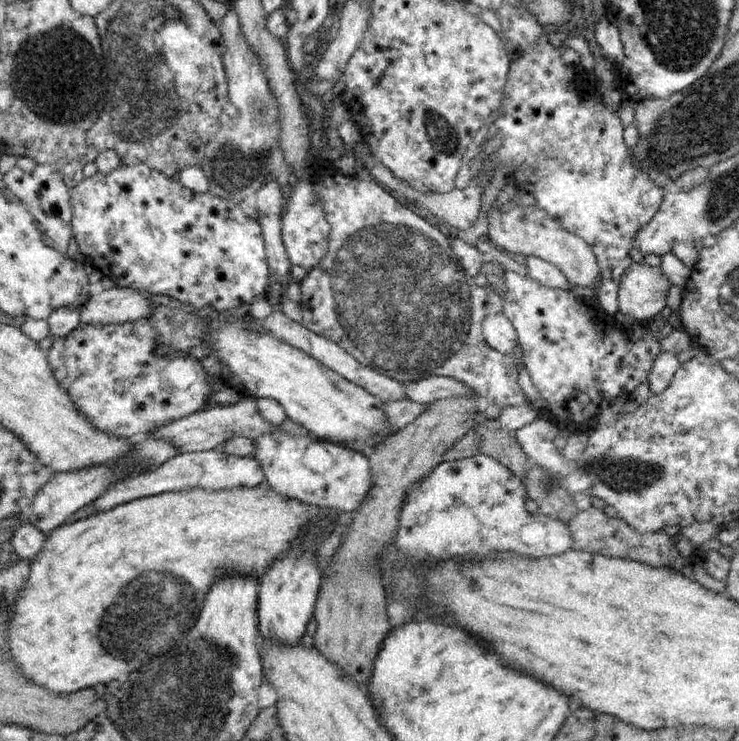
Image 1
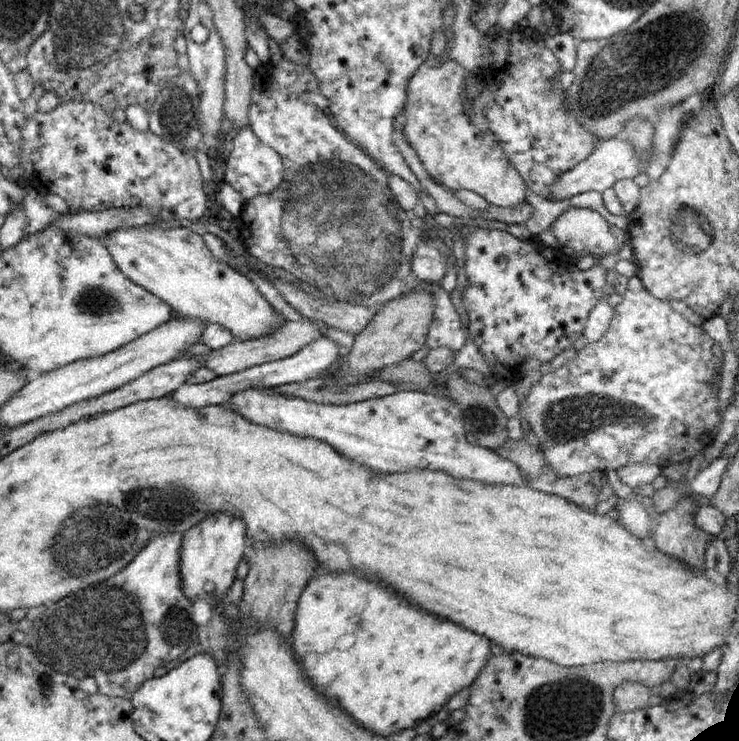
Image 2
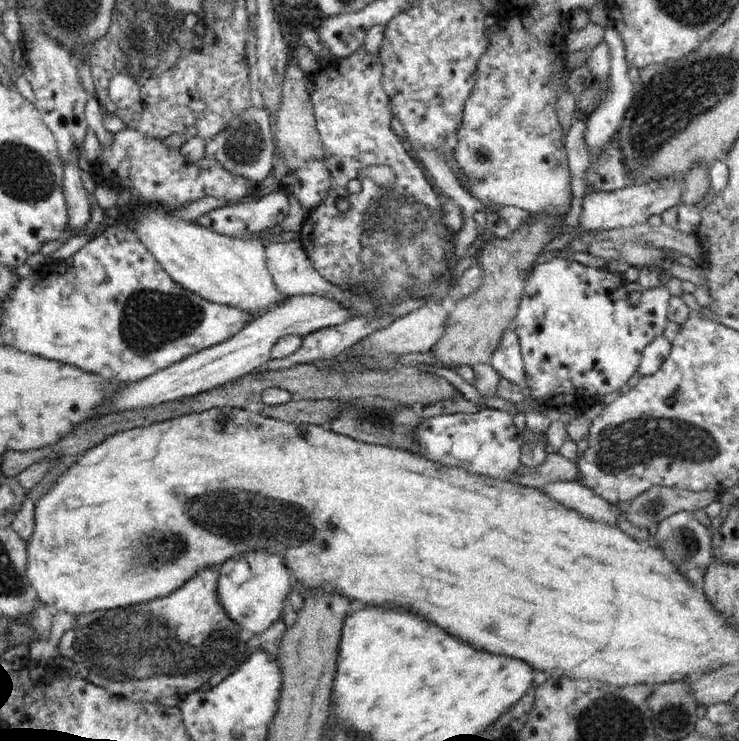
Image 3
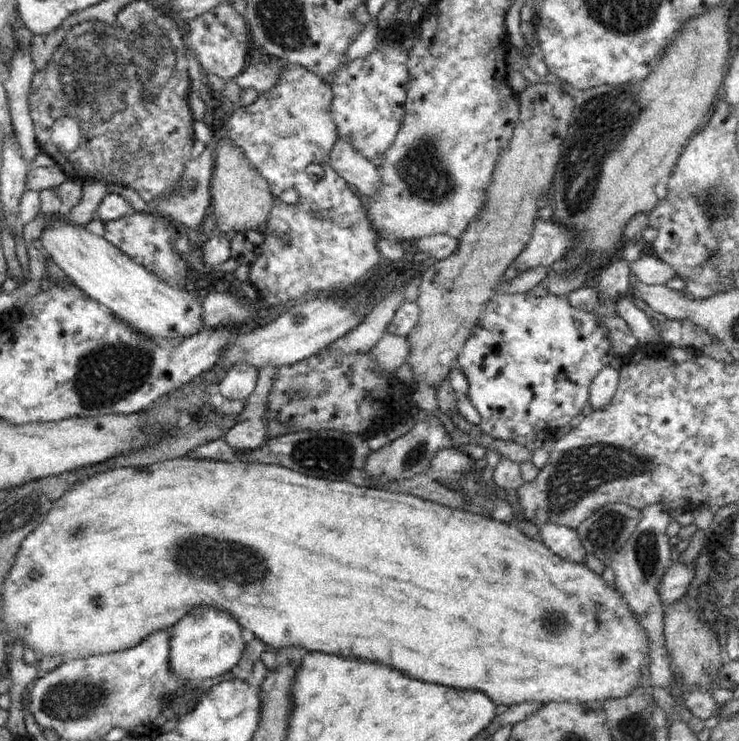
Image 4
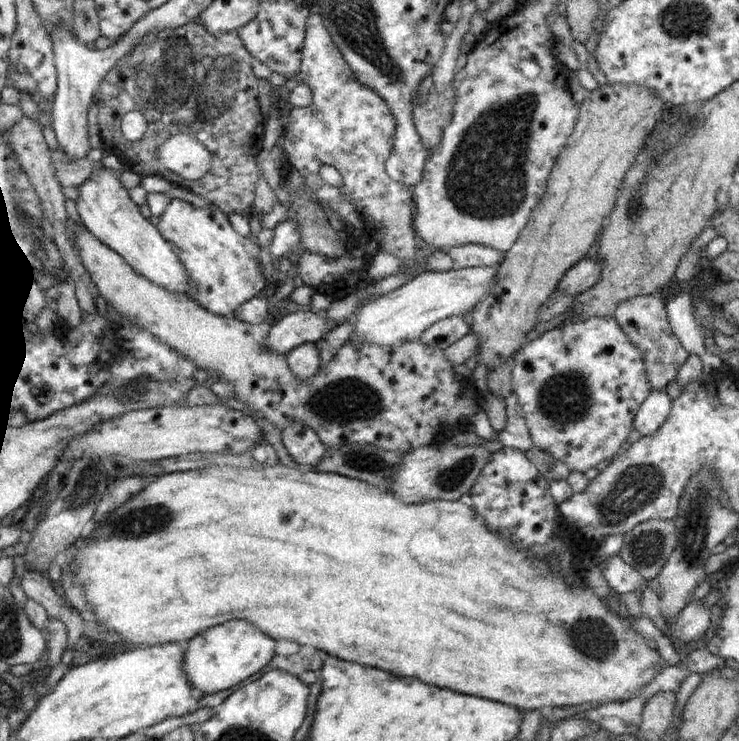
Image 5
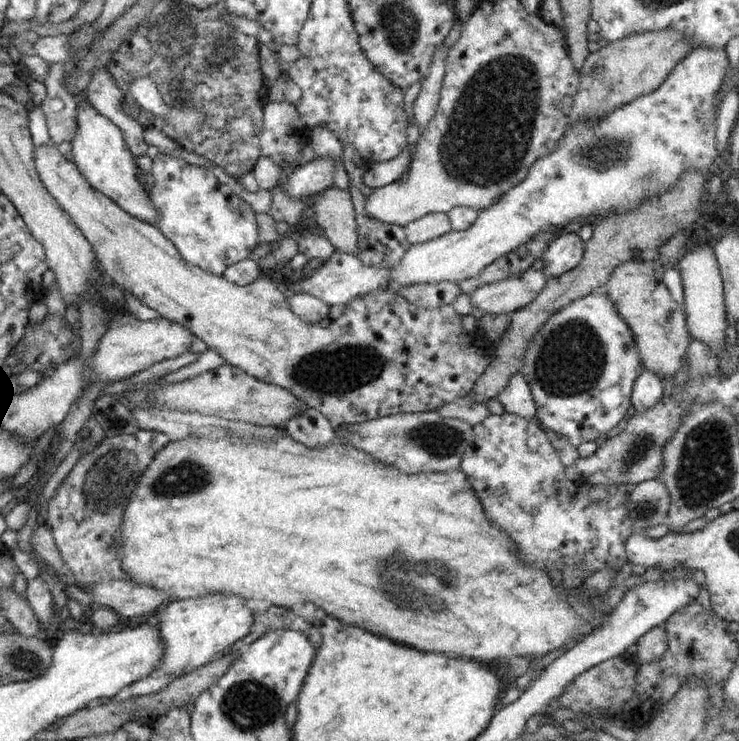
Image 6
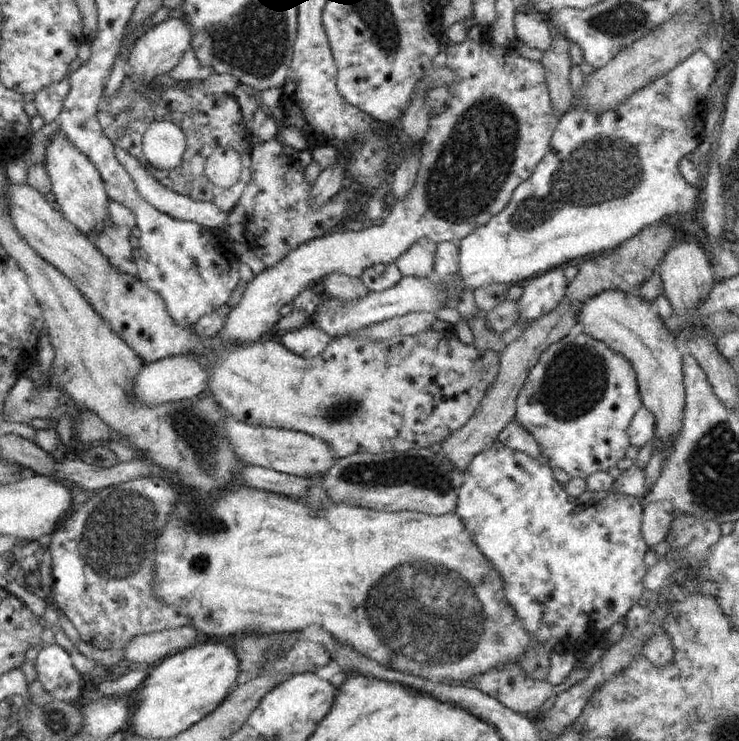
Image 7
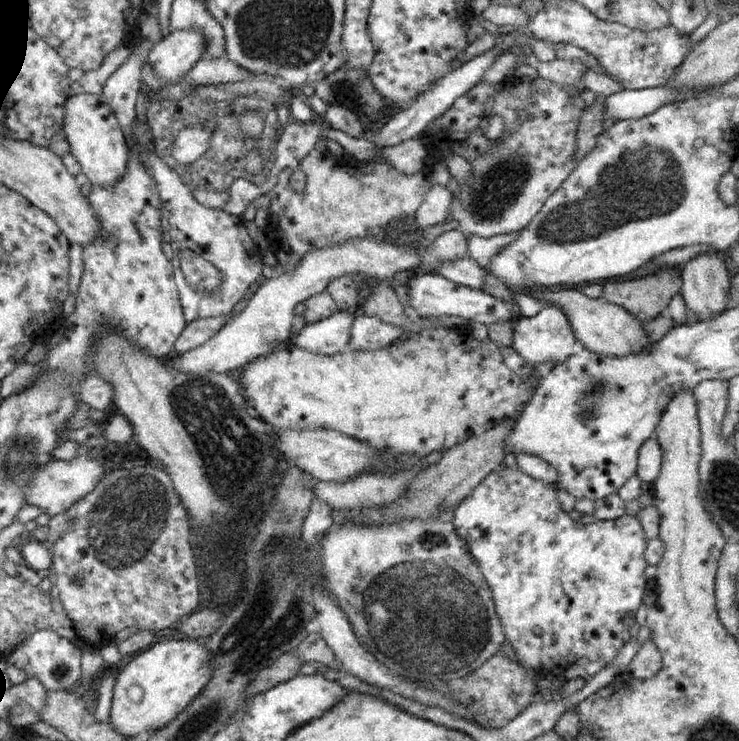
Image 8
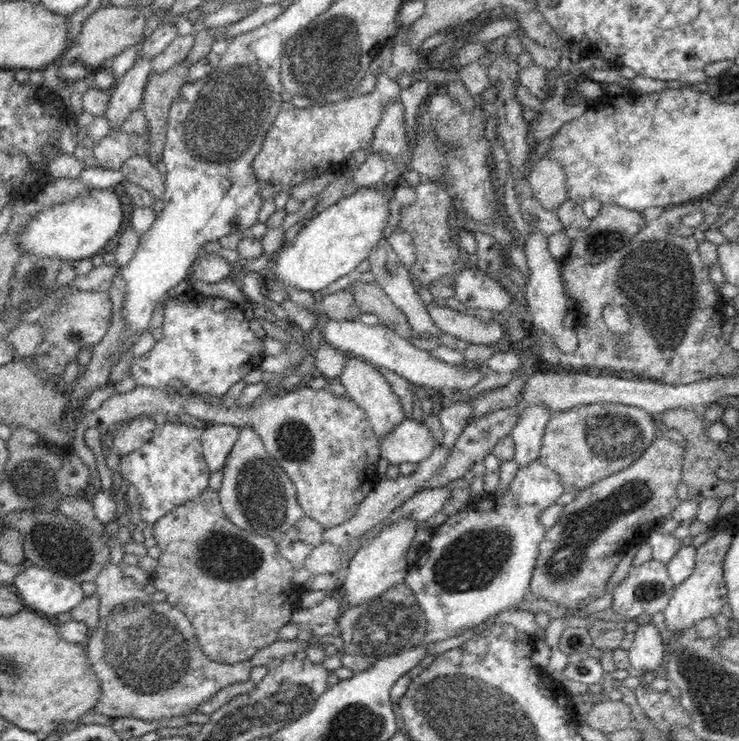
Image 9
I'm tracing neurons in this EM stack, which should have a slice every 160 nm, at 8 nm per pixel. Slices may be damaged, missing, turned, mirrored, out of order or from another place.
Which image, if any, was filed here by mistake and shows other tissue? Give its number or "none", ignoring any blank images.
9

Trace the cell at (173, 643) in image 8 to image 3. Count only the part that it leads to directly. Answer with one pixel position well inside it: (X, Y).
(253, 586)

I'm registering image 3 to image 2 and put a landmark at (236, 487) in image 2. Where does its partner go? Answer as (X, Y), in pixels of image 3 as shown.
(289, 501)

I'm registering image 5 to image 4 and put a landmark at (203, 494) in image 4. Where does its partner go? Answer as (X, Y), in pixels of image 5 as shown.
(248, 494)

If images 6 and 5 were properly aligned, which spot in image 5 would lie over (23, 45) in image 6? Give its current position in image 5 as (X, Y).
(23, 85)

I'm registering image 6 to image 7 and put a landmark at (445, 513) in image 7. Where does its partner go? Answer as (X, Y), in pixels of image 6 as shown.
(443, 480)

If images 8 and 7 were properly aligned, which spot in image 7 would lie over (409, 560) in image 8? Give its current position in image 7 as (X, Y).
(408, 556)

